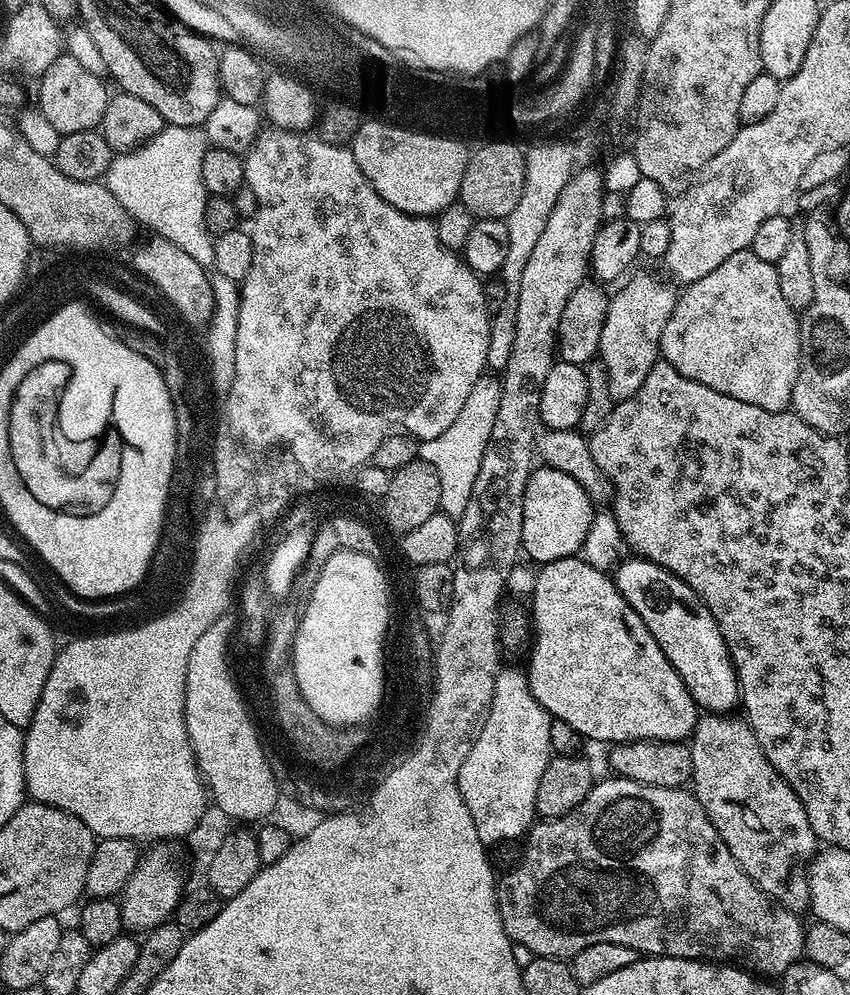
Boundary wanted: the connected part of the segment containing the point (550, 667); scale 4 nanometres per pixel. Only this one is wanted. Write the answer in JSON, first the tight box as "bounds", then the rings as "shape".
{"bounds":[526,555,698,745],"shape":[[[579,555],[567,556],[545,564],[535,573],[535,577],[536,584],[530,595],[530,601],[532,601],[530,620],[534,625],[534,639],[531,641],[531,644],[533,643],[532,657],[528,660],[526,675],[529,690],[549,715],[557,720],[565,720],[585,741],[608,740],[609,745],[627,744],[629,740],[687,741],[691,737],[692,731],[695,730],[698,719],[698,709],[694,698],[682,682],[678,670],[674,670],[674,666],[670,666],[666,654],[662,654],[662,646],[658,646],[658,642],[654,642],[654,634],[650,634],[646,622],[642,618],[638,618],[638,614],[628,605],[626,598],[622,598],[622,594],[616,589],[615,579],[608,572],[600,572],[594,566],[588,565]]]}

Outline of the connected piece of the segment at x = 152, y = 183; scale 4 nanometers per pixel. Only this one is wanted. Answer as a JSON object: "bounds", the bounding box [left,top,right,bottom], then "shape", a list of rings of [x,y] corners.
{"bounds":[106,124,214,252],"shape":[[[170,124],[131,151],[113,155],[106,173],[106,185],[127,215],[185,252],[186,246],[204,250],[214,239],[208,228],[209,194],[202,182],[202,158],[206,151],[203,127]]]}

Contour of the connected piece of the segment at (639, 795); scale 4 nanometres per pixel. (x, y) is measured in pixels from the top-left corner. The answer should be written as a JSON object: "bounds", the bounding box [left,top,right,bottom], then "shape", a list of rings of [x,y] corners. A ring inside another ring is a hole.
{"bounds":[496,777,806,978],"shape":[[[613,777],[612,780],[602,779],[596,782],[586,798],[582,799],[582,802],[577,808],[570,810],[565,816],[554,817],[552,819],[541,819],[539,822],[533,823],[532,827],[528,829],[526,833],[526,841],[528,845],[524,848],[524,857],[520,860],[520,865],[517,866],[513,872],[508,872],[505,876],[499,877],[496,885],[496,901],[498,902],[498,910],[500,911],[500,917],[502,918],[502,926],[506,930],[506,934],[511,938],[513,944],[521,944],[526,946],[526,950],[530,950],[533,957],[537,956],[549,956],[552,960],[567,961],[569,958],[578,954],[580,950],[585,950],[586,946],[591,946],[598,942],[614,942],[621,946],[630,946],[634,950],[640,952],[645,957],[649,956],[673,956],[674,958],[686,958],[687,960],[706,960],[709,962],[727,962],[733,966],[739,966],[753,974],[759,974],[764,978],[779,978],[783,976],[784,971],[788,969],[792,964],[797,963],[804,956],[804,933],[806,931],[805,925],[799,924],[797,913],[787,912],[784,907],[779,904],[778,901],[773,900],[772,897],[766,895],[756,883],[754,883],[747,874],[738,866],[738,862],[734,858],[734,854],[730,854],[730,850],[726,846],[726,842],[718,834],[716,827],[712,825],[712,819],[703,810],[701,803],[698,802],[695,793],[681,788],[670,787],[658,787],[650,786],[649,784],[642,784],[640,782],[634,782],[632,779],[626,779],[624,777]]]}

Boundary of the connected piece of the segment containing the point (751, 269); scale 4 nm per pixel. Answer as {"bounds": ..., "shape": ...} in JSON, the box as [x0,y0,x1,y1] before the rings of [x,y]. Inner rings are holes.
{"bounds":[660,250,800,411],"shape":[[[745,250],[738,254],[730,254],[730,258],[726,258],[726,262],[722,262],[722,266],[710,270],[710,274],[706,274],[706,278],[698,278],[698,282],[687,285],[677,295],[674,314],[662,330],[660,354],[666,362],[670,362],[670,366],[674,366],[674,370],[678,370],[678,374],[682,374],[694,382],[702,382],[702,386],[710,386],[710,390],[718,390],[718,394],[730,394],[730,398],[738,398],[738,402],[750,402],[750,406],[762,406],[762,410],[785,411],[792,403],[794,382],[798,378],[800,369],[800,321],[794,309],[786,306],[786,298],[782,298],[782,289],[778,287],[776,265],[762,261],[751,250]]]}

